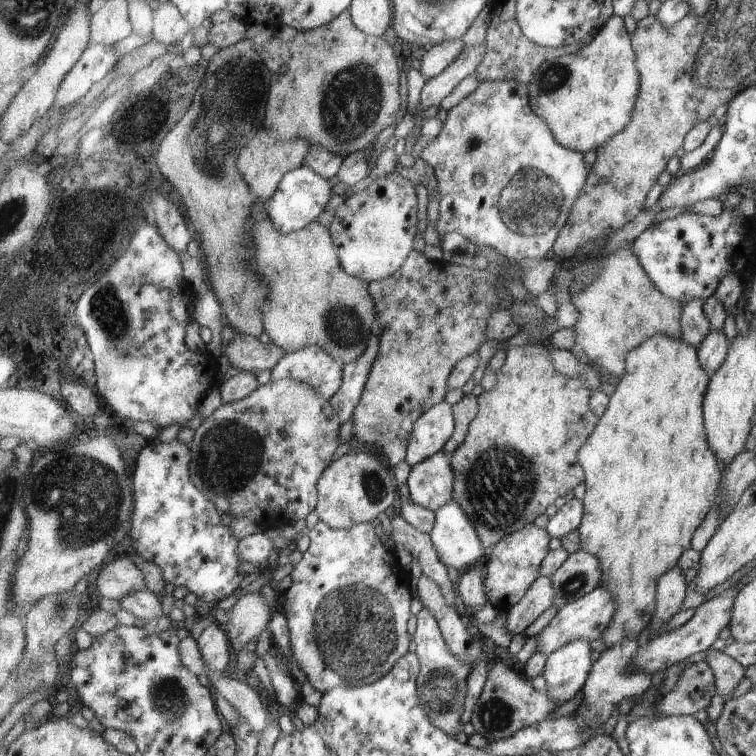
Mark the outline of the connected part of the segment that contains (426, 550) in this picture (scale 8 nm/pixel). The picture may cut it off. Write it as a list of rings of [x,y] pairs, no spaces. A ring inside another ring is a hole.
[[[398,511],[391,513],[391,516],[393,528],[391,540],[397,544],[397,548],[404,549],[418,561],[422,573],[440,585],[446,602],[455,607],[459,594],[449,578],[447,566],[440,560],[430,534],[412,526]]]

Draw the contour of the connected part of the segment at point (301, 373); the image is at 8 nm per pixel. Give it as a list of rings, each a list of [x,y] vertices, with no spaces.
[[[312,345],[297,353],[289,353],[271,374],[275,381],[293,378],[307,382],[330,400],[344,384],[345,367],[341,359],[329,355],[323,347]]]

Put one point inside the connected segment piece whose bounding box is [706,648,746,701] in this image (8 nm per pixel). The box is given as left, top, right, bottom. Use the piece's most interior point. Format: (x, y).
(728, 671)

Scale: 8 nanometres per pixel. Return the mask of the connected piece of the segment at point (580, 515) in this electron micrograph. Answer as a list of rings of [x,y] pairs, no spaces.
[[[573,498],[556,511],[545,528],[553,539],[563,540],[567,534],[571,534],[573,530],[578,530],[584,521],[584,516],[583,500]]]

